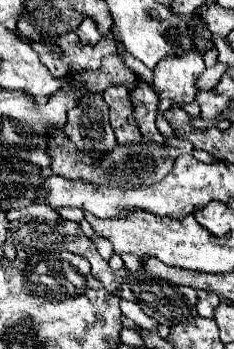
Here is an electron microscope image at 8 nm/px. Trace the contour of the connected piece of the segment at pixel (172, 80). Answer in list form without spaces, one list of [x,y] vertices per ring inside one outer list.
[[[197,50],[183,56],[163,58],[153,70],[153,88],[159,100],[173,100],[175,104],[189,104],[195,100],[195,74],[203,72],[205,64]]]

